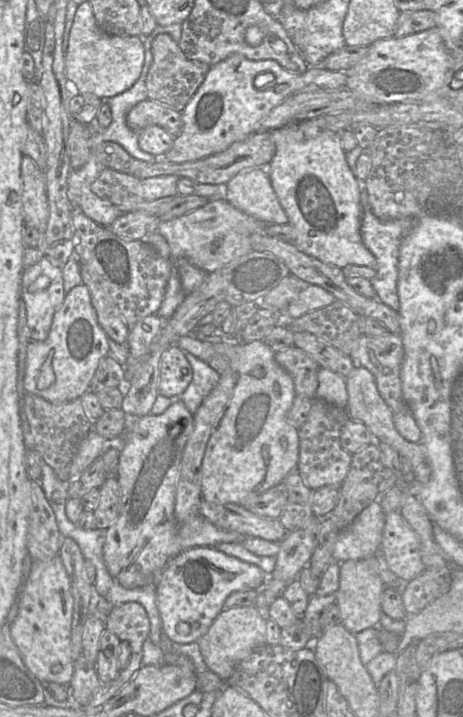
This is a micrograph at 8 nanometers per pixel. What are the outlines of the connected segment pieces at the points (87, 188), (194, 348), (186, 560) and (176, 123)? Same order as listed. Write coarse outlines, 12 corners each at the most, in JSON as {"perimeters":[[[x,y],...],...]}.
{"perimeters":[[[91,156],[68,175],[68,195],[101,226],[123,212],[91,190],[105,166]],[[263,340],[176,345],[237,373],[202,499],[245,506],[299,459],[290,374]],[[213,547],[158,574],[162,630],[174,644],[204,636],[235,592],[267,574]],[[151,99],[127,114],[134,131],[162,127],[173,137],[183,128],[180,111]]]}

